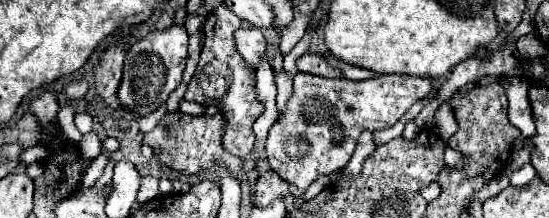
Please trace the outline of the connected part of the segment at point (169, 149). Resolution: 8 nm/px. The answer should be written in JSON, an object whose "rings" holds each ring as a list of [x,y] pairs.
{"rings":[[[180,111],[166,113],[160,119],[160,123],[148,135],[144,135],[144,143],[152,147],[156,161],[164,169],[170,169],[170,171],[178,171],[184,175],[196,175],[198,167],[200,169],[210,167],[210,163],[214,163],[214,159],[222,159],[222,163],[226,163],[226,167],[240,173],[242,171],[242,159],[230,155],[222,147],[224,123],[226,123],[226,119],[222,113],[204,115],[204,117],[190,117],[190,115],[184,115]]]}

